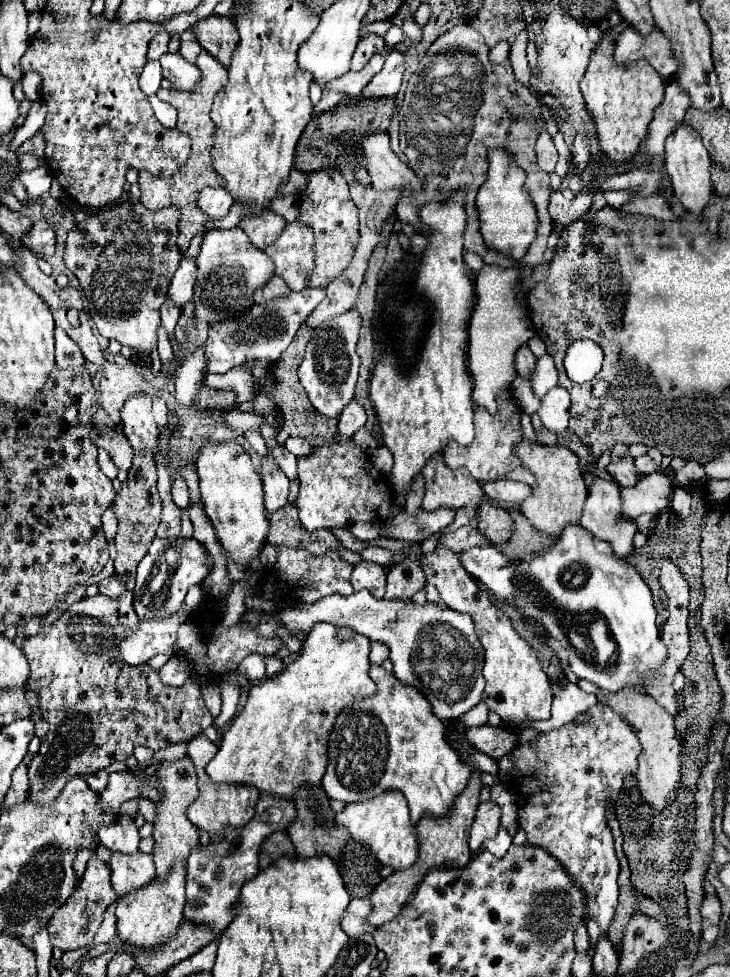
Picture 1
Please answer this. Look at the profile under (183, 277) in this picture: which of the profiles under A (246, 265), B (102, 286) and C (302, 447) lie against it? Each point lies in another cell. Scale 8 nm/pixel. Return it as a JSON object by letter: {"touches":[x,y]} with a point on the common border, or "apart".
{"A":{"touches":[196,279]},"B":{"touches":[172,277]},"C":"apart"}

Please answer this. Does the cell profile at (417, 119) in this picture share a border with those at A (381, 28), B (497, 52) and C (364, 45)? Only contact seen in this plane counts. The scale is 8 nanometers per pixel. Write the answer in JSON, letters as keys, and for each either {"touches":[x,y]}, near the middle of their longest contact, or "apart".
{"A":"apart","B":{"touches":[488,56]},"C":"apart"}

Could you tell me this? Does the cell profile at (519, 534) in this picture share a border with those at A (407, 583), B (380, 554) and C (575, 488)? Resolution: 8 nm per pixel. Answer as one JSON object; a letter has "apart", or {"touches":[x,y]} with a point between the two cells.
{"A":"apart","B":"apart","C":{"touches":[533,525]}}

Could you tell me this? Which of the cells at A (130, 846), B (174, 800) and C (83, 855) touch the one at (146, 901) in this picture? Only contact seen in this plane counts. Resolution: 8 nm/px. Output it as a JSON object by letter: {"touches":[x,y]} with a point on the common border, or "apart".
{"A":"apart","B":{"touches":[170,869]},"C":"apart"}

